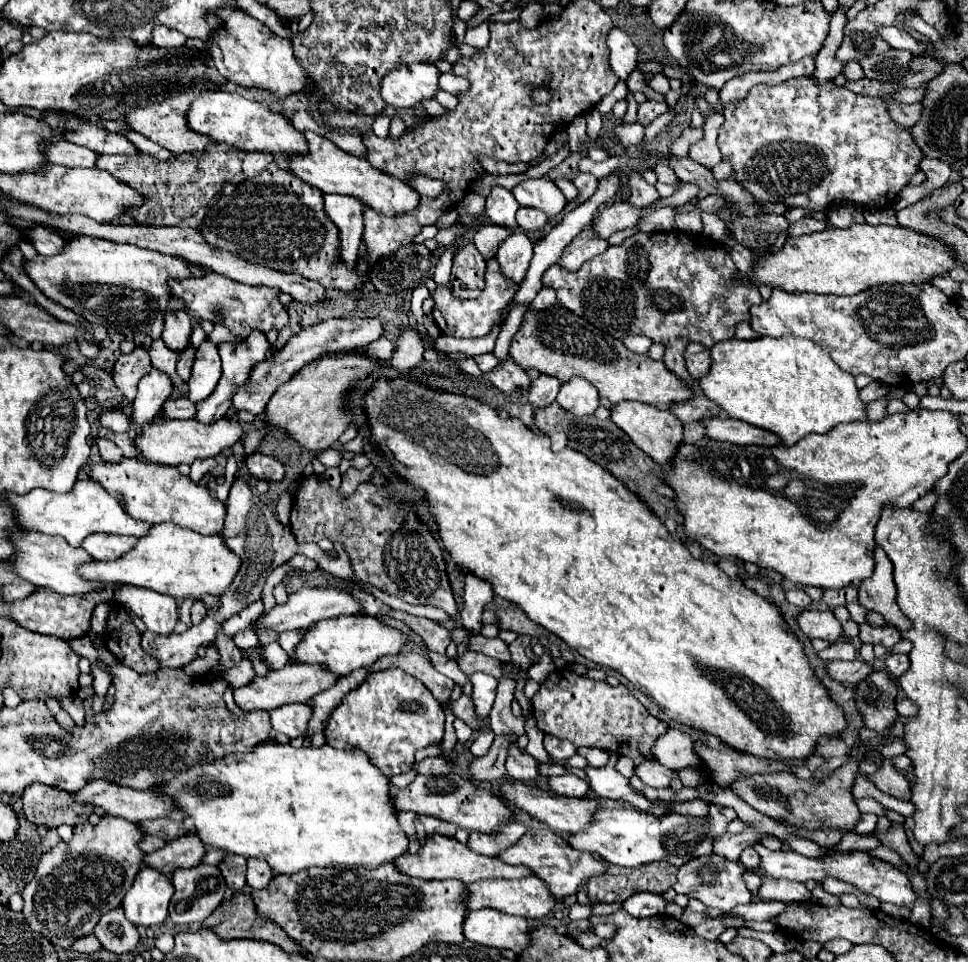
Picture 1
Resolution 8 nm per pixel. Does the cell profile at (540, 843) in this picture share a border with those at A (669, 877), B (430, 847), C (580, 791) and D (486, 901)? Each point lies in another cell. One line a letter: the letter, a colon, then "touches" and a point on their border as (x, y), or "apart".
A: touches (598, 874)
B: touches (515, 864)
C: apart
D: touches (547, 887)

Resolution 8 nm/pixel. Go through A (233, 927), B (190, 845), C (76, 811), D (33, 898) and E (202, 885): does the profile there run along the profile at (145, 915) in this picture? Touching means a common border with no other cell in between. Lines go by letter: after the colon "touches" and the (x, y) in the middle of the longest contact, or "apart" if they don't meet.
A: apart
B: touches (157, 869)
C: apart
D: touches (131, 886)
E: touches (171, 897)

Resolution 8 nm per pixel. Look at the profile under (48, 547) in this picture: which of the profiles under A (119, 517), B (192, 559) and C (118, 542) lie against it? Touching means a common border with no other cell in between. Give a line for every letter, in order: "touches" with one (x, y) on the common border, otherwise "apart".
A: touches (53, 535)
B: touches (97, 580)
C: touches (87, 552)

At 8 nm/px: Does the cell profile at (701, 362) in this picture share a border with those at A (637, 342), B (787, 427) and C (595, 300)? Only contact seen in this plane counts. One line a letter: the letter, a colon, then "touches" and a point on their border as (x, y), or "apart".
A: apart
B: touches (709, 366)
C: touches (684, 356)

